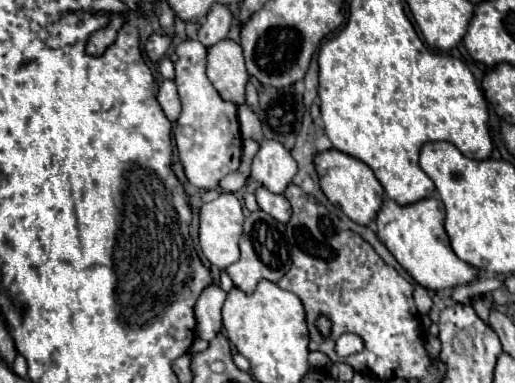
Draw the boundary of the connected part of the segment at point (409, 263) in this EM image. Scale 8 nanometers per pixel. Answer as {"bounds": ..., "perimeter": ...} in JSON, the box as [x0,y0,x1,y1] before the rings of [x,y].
{"bounds":[376,196,480,290],"perimeter":[[[432,196],[420,200],[410,206],[398,206],[394,200],[386,200],[378,212],[376,226],[378,238],[386,244],[386,248],[394,254],[400,266],[426,290],[452,290],[456,286],[472,284],[480,278],[480,270],[460,260],[452,246],[448,244],[448,236],[444,230],[446,210],[444,204]]]}

